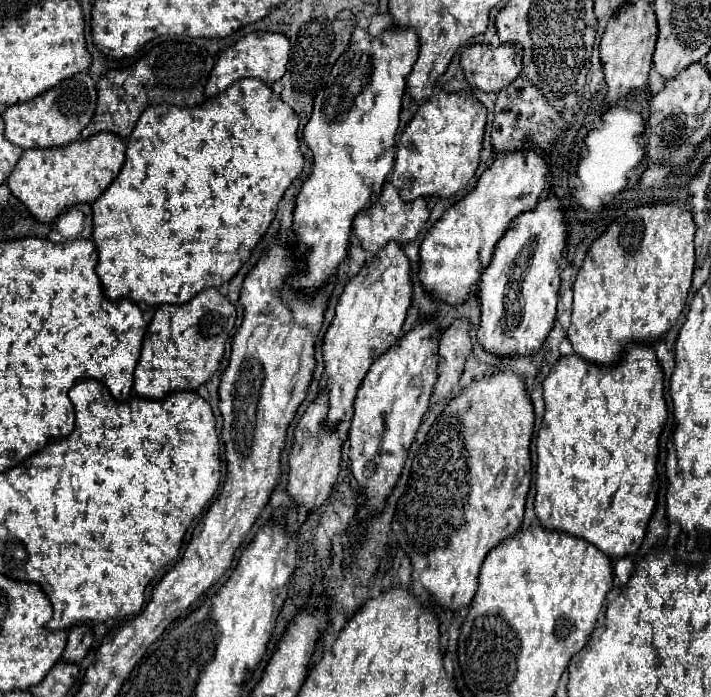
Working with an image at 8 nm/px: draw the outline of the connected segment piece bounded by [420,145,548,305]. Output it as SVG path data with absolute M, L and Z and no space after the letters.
M524 147L524 151L498 155L476 181L476 187L448 207L424 237L420 247L420 279L428 293L450 305L464 303L472 287L478 285L482 271L490 265L494 245L508 231L512 219L538 203L548 179L548 161L542 149Z

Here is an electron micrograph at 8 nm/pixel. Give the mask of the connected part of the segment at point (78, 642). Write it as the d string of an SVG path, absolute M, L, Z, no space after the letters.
M86 623L74 625L68 631L68 641L66 641L66 649L62 653L62 661L66 661L66 663L80 663L86 657L88 649L92 647L92 641L94 641L92 629Z

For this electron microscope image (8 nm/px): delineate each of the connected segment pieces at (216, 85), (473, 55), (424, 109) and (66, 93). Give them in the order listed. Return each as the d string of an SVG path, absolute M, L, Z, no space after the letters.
M250 33L246 37L242 37L234 49L226 49L224 53L220 53L208 83L206 83L206 97L214 97L222 91L226 91L234 81L240 81L244 77L254 77L264 81L266 85L272 85L274 81L278 81L284 71L286 71L286 63L288 63L288 53L290 53L290 41L280 35L280 33Z
M474 43L460 57L466 81L486 93L498 93L510 85L522 71L522 47L518 43L502 43L492 49L486 43Z
M440 91L418 107L412 121L400 133L396 163L390 175L390 183L398 189L404 201L414 201L428 195L450 197L464 189L478 169L486 113L486 107L476 101L474 95L464 91Z
M78 73L46 93L34 97L32 101L12 105L2 113L4 119L4 137L22 147L22 149L46 149L46 147L64 147L76 141L84 127L94 117L96 109L96 85L88 73Z

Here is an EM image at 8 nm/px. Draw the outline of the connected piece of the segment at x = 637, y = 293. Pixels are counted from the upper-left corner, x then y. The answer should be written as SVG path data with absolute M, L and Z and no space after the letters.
M680 201L634 207L606 227L588 249L574 283L572 325L566 333L582 359L614 365L626 343L654 343L668 333L692 283L694 231L690 205Z

